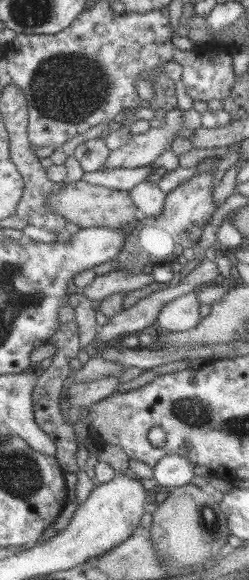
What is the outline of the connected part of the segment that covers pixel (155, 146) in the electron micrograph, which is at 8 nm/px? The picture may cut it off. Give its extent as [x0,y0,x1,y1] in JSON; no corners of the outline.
[100,107,183,170]

